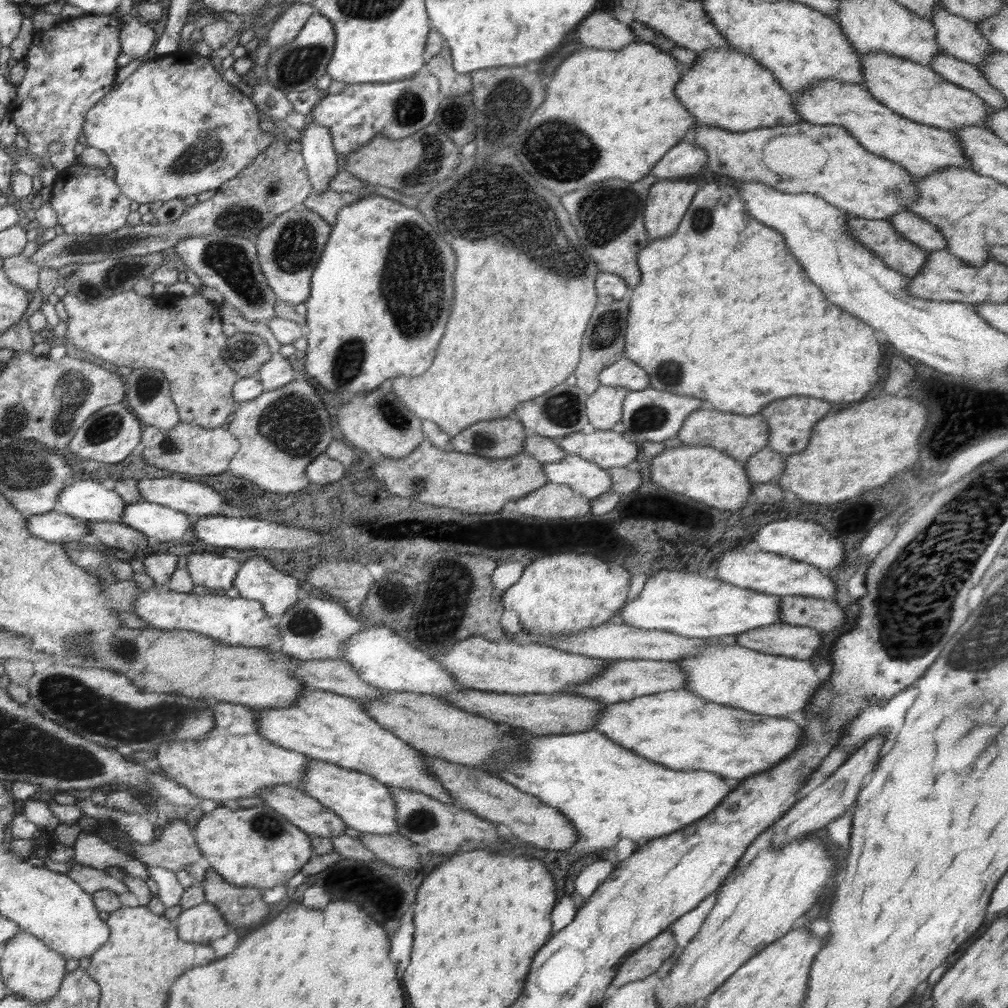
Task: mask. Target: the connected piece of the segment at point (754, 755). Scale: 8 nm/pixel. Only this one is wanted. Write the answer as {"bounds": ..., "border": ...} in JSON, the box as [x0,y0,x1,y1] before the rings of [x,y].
{"bounds":[594,689,803,782],"border":[[[686,689],[656,693],[646,697],[636,697],[631,701],[609,704],[594,728],[607,735],[620,746],[652,758],[652,762],[664,762],[672,770],[705,771],[724,774],[724,778],[733,782],[756,774],[767,773],[772,766],[786,758],[803,740],[802,727],[785,717],[769,717],[761,714],[730,708],[720,703],[710,702],[706,698],[692,694]]]}

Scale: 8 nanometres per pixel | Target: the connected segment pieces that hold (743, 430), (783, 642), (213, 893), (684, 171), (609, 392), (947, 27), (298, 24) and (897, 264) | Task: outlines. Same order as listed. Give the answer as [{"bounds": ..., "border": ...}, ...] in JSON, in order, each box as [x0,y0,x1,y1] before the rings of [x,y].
[{"bounds":[678,406,769,463],"border":[[[705,406],[688,416],[687,420],[683,422],[678,437],[684,445],[711,446],[744,463],[759,450],[766,448],[769,428],[762,413],[743,415]]]},{"bounds":[737,623,824,660],"border":[[[782,623],[748,630],[737,636],[737,644],[761,653],[804,660],[816,654],[824,639],[823,635],[810,627]]]},{"bounds":[198,871,270,932],"border":[[[210,871],[198,883],[203,888],[205,901],[214,904],[228,924],[234,924],[241,932],[270,912],[263,901],[264,889],[260,887],[233,885]]]},{"bounds":[651,138,707,180],"border":[[[691,138],[680,142],[660,166],[656,166],[651,174],[661,179],[676,180],[679,176],[696,175],[704,169],[707,159],[706,150],[691,142]]]},{"bounds":[585,384,626,430],"border":[[[601,384],[585,402],[585,413],[595,430],[608,430],[620,420],[623,414],[626,388]]]},{"bounds":[930,8,993,66],"border":[[[934,8],[934,18],[930,21],[936,30],[936,43],[943,50],[944,53],[953,56],[954,58],[963,60],[965,62],[978,66],[982,62],[986,62],[987,54],[991,53],[993,48],[978,31],[977,24],[968,21],[960,16],[950,14],[944,8]]]},{"bounds":[266,3,314,49],"border":[[[294,3],[284,9],[282,16],[274,22],[272,30],[268,32],[266,41],[272,49],[284,48],[286,44],[296,40],[298,32],[314,14],[311,3]]]},{"bounds":[847,216,928,277],"border":[[[849,216],[847,232],[892,270],[906,277],[919,273],[927,264],[928,251],[906,240],[889,220]]]}]

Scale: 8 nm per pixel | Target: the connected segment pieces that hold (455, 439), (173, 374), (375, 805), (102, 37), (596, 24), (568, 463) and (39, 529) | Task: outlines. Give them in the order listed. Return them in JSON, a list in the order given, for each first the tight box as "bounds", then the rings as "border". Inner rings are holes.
[{"bounds":[451,416,528,459],"border":[[[507,416],[480,421],[451,437],[451,448],[493,459],[514,457],[523,452],[528,433],[522,421]]]},{"bounds":[61,289,239,429],"border":[[[130,289],[97,302],[82,302],[72,293],[67,293],[61,300],[69,316],[66,340],[81,353],[88,357],[99,356],[117,367],[161,370],[170,383],[170,396],[182,422],[209,429],[218,429],[228,423],[236,410],[232,392],[239,375],[222,357],[226,336],[222,332],[220,314],[201,294],[184,297],[167,292],[159,297],[145,297]]]},{"bounds":[299,760,398,834],"border":[[[314,760],[312,766],[308,766],[308,772],[304,776],[304,782],[299,788],[307,792],[312,798],[319,799],[328,810],[335,811],[340,818],[346,821],[347,826],[358,831],[372,834],[392,834],[398,832],[398,803],[386,783],[380,783],[379,779],[374,778],[371,774],[360,773],[356,770],[344,769],[336,764],[326,761]]]},{"bounds":[7,13,124,171],"border":[[[117,13],[111,15],[84,14],[82,17],[61,22],[55,28],[35,31],[32,44],[23,58],[26,62],[26,75],[16,87],[16,96],[7,106],[10,120],[17,125],[19,134],[28,139],[28,150],[50,159],[53,168],[61,171],[70,169],[80,162],[76,146],[84,138],[84,125],[88,112],[116,88],[116,81],[121,80],[120,54],[124,54],[122,31],[124,18]],[[60,142],[62,149],[58,154],[49,154],[49,145]]]},{"bounds":[574,14,634,50],"border":[[[592,14],[580,30],[574,34],[576,42],[582,46],[592,48],[606,48],[606,50],[618,50],[634,42],[634,33],[630,26],[620,23],[614,14]]]},{"bounds":[544,454,612,499],"border":[[[567,454],[558,462],[544,464],[544,471],[551,483],[565,484],[584,499],[609,492],[612,486],[607,469],[578,455]]]},{"bounds":[29,510,91,542],"border":[[[58,510],[33,515],[29,519],[29,530],[38,538],[48,542],[72,542],[91,532],[88,522],[59,513]]]}]

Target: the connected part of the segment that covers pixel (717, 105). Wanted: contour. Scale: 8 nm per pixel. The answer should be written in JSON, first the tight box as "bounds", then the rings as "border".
{"bounds":[676,48,804,132],"border":[[[712,48],[698,52],[695,61],[676,84],[676,94],[700,118],[700,125],[742,132],[804,121],[795,113],[794,94],[784,90],[771,71],[750,55],[734,48]]]}

